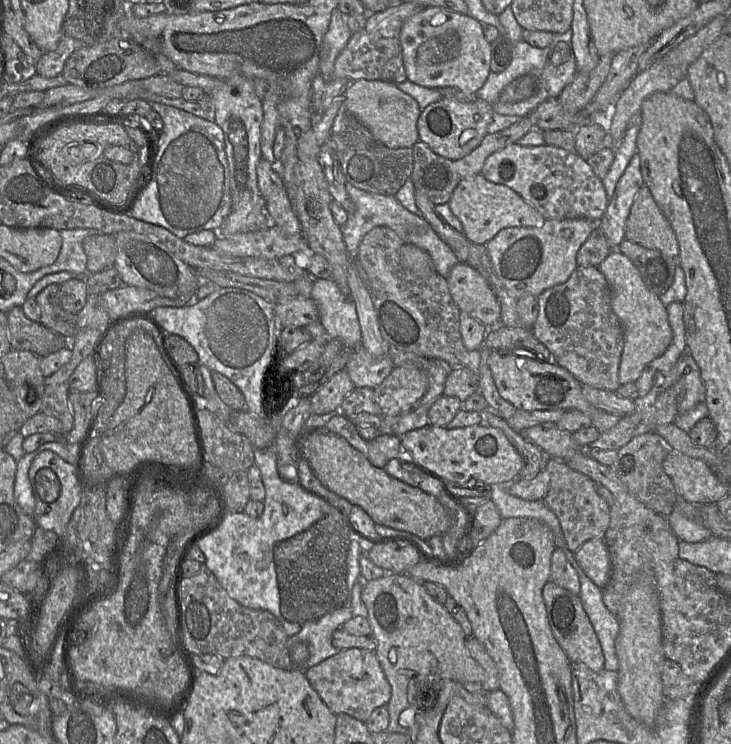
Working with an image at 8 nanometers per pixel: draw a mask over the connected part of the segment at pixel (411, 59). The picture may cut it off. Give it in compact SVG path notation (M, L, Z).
M437 6L421 8L404 21L399 39L407 79L420 86L457 87L467 95L476 95L491 73L491 49L483 33L483 24L468 14Z

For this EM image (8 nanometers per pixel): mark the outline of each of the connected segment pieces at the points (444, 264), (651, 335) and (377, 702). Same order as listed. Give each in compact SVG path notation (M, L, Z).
M347 180L345 188L355 204L355 211L349 214L347 222L341 228L351 263L356 270L361 265L358 257L361 241L376 226L389 227L404 243L413 244L428 252L433 260L436 272L446 279L451 269L460 262L450 246L434 231L428 221L423 216L416 215L403 207L395 196L367 192L356 188Z
M618 249L611 250L598 268L607 280L611 292L611 308L623 328L618 381L620 385L636 382L645 366L661 356L672 342L673 334L666 307L659 296L647 288L632 261Z
M366 649L340 650L321 663L307 668L304 674L311 687L333 714L347 714L363 723L375 708L386 706L391 696L391 687L376 653Z

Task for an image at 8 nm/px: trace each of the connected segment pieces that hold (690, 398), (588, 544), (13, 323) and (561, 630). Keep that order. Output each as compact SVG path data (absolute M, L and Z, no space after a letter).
M689 352L683 354L690 370L683 375L683 395L678 397L679 414L684 414L697 404L705 402L706 390L700 376L700 368Z
M603 539L586 541L575 553L575 559L584 573L601 589L611 577L611 559Z
M22 307L7 313L11 348L44 357L69 346L69 339L26 317Z
M549 580L543 587L548 622L552 633L572 663L582 663L593 672L604 669L604 655L597 634L582 605L579 595L558 586Z

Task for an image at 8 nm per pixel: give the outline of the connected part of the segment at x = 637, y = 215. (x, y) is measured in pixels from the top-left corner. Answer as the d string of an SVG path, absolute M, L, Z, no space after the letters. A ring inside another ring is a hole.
M644 185L635 196L626 220L625 239L658 250L678 262L680 251L675 233Z

